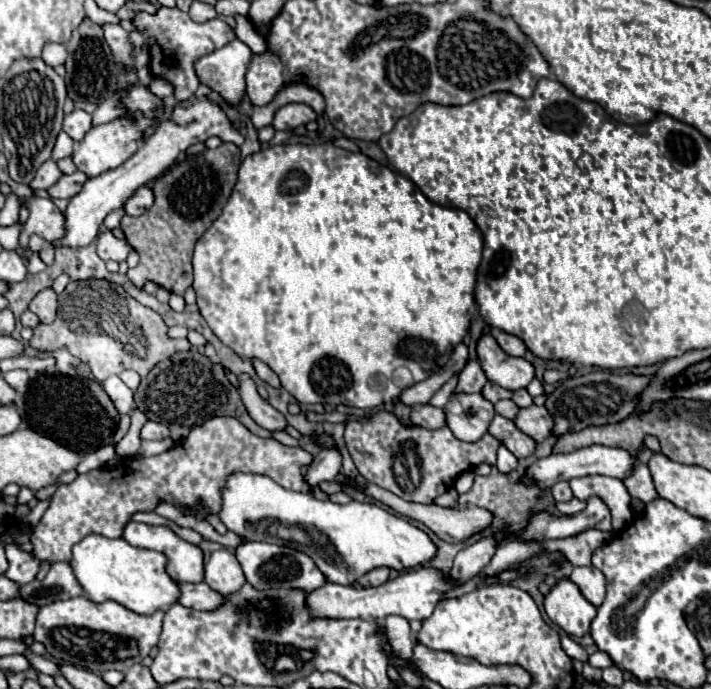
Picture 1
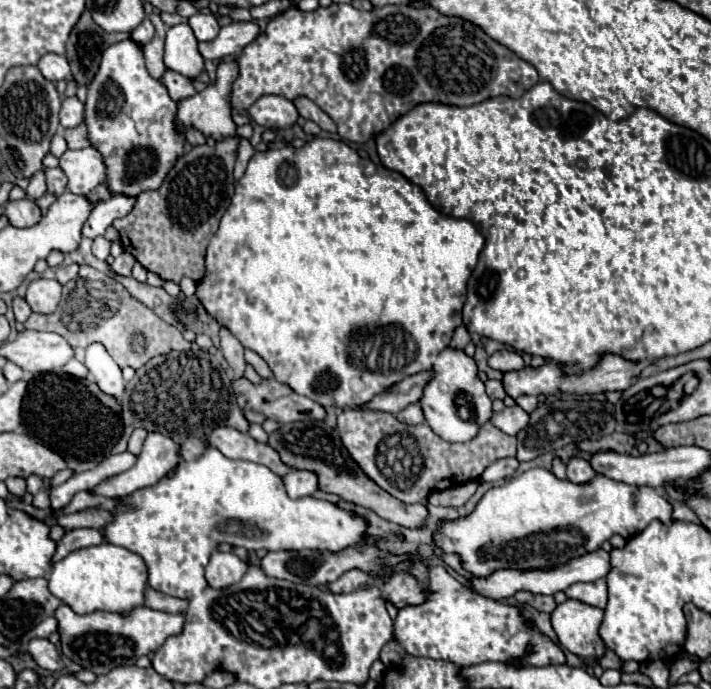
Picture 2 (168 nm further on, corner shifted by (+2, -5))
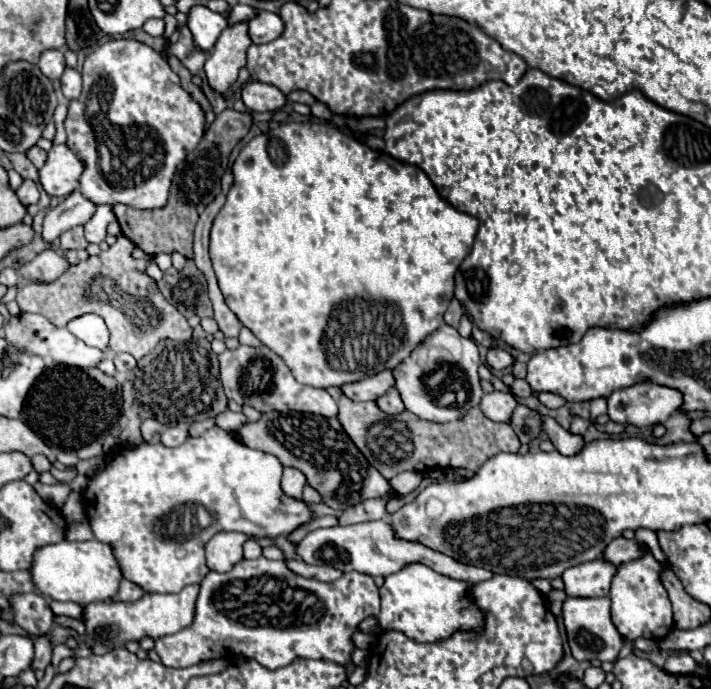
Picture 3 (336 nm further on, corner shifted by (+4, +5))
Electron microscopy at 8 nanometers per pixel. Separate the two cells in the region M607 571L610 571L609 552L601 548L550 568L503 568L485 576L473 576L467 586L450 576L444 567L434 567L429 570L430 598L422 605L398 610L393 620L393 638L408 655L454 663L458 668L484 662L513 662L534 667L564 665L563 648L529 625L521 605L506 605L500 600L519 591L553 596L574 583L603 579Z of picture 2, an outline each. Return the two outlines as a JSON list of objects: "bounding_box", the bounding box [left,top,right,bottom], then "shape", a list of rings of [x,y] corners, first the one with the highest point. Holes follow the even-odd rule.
[{"bounding_box":[467,549,610,600],"shape":[[[595,549],[591,553],[586,553],[579,557],[569,559],[567,563],[561,563],[550,568],[518,570],[514,568],[503,568],[491,571],[485,576],[473,576],[469,579],[467,588],[482,595],[487,599],[502,600],[506,597],[512,597],[519,591],[553,596],[558,591],[565,591],[567,587],[578,582],[591,582],[596,579],[606,577],[607,571],[610,571],[609,552],[604,549]]]},{"bounding_box":[394,567,564,668],"shape":[[[444,567],[429,570],[430,598],[415,607],[398,610],[394,639],[408,655],[454,663],[458,668],[484,662],[513,662],[534,667],[564,665],[564,650],[529,625],[521,605],[487,599],[450,576]]]}]

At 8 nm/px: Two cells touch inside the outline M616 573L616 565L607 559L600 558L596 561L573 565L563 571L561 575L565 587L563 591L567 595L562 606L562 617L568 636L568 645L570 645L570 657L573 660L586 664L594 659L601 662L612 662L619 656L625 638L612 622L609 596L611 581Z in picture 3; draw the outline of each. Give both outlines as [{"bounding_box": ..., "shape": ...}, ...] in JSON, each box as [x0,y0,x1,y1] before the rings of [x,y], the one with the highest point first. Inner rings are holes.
[{"bounding_box":[561,558,617,598],"shape":[[[600,558],[573,565],[563,571],[561,578],[567,597],[595,598],[609,596],[612,578],[617,573],[617,566]]]},{"bounding_box":[562,596,625,663],"shape":[[[610,596],[584,598],[567,597],[562,606],[563,623],[566,627],[570,657],[583,663],[590,663],[594,659],[601,662],[617,660],[625,638],[618,632],[612,622]]]}]

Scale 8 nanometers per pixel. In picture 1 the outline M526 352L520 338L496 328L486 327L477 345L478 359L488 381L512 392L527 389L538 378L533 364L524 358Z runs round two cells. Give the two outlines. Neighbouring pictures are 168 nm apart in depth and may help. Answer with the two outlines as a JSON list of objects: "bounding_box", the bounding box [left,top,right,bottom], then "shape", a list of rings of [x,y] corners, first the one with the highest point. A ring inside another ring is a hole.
[{"bounding_box":[477,327,538,390],"shape":[[[487,327],[478,341],[477,354],[488,381],[506,390],[527,389],[530,382],[538,378],[530,361],[504,353]]]},{"bounding_box":[491,328,527,356],"shape":[[[496,328],[491,329],[491,333],[492,336],[494,336],[494,339],[496,339],[496,342],[498,342],[500,349],[502,349],[504,353],[508,354],[508,356],[525,356],[527,348],[520,338]]]}]

